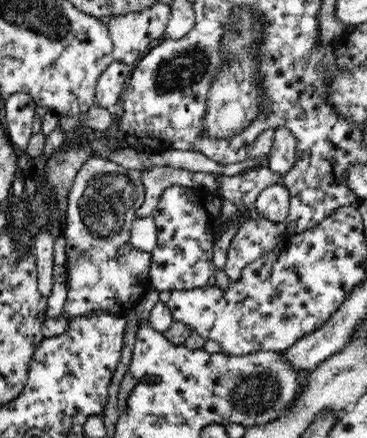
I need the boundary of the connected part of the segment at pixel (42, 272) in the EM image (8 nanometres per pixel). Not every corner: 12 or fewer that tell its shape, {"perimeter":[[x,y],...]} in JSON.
{"perimeter":[[42,231],[35,237],[38,291],[47,300],[54,285],[54,243]]}

